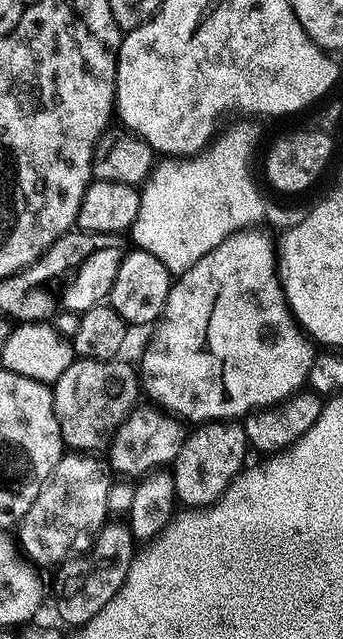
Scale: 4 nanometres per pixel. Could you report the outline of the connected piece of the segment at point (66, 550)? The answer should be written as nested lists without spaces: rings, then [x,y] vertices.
[[[92,452],[64,453],[38,492],[38,500],[30,504],[30,512],[20,519],[18,545],[33,563],[41,567],[51,562],[59,564],[65,558],[83,551],[92,545],[96,533],[109,521],[107,497],[114,478],[109,463],[103,457],[96,457],[100,456]]]

